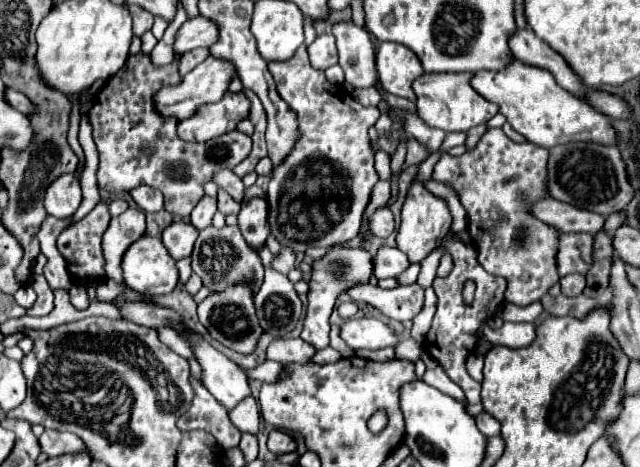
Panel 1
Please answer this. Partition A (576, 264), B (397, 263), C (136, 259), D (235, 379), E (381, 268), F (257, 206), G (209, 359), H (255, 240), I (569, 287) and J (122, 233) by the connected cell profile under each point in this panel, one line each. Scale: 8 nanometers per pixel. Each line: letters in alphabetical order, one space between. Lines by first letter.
A
B E
C
D G
F H
I
J

